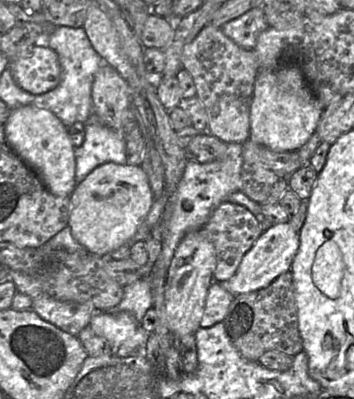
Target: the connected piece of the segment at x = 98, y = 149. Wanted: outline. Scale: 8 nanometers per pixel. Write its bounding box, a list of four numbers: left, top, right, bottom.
[74,113,127,187]

